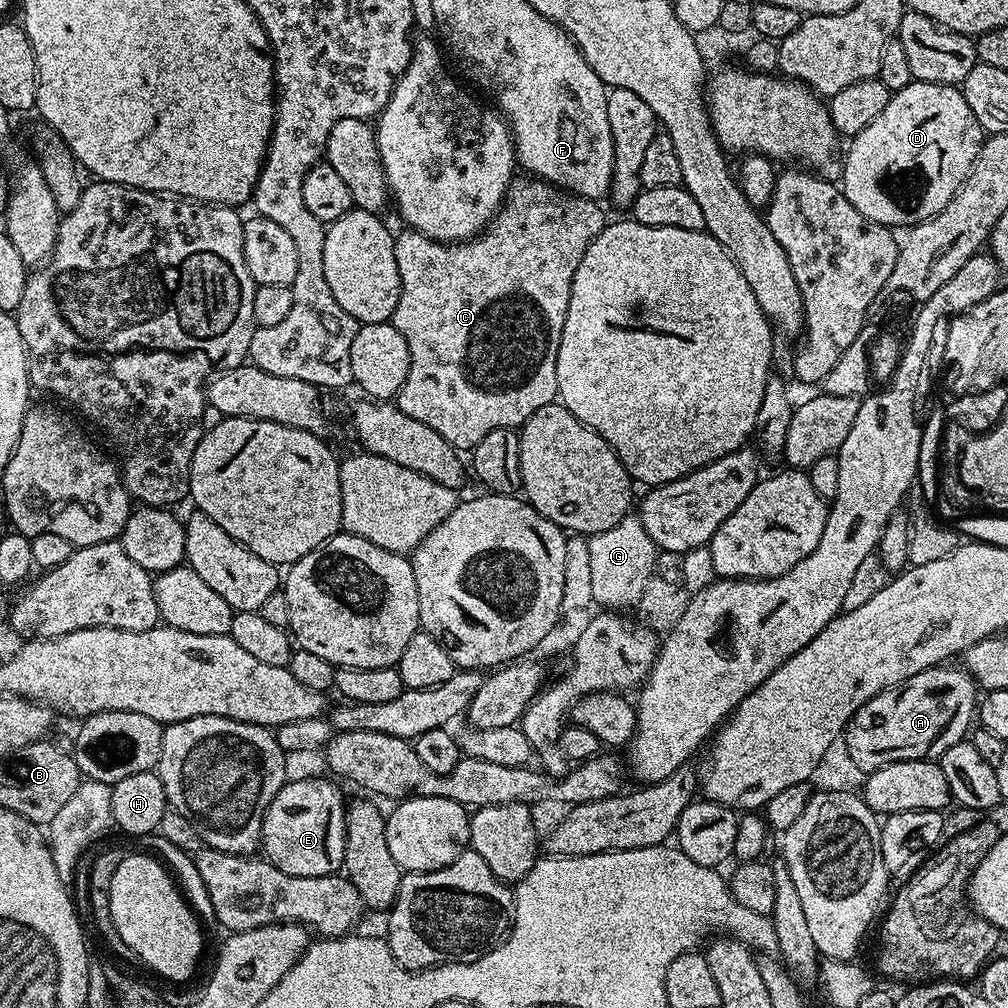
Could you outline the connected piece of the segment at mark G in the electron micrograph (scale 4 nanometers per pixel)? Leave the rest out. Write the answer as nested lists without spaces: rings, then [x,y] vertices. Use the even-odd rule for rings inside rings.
[[[629,514],[618,522],[618,526],[610,526],[610,530],[595,533],[588,540],[590,550],[590,586],[594,590],[594,601],[597,605],[608,610],[628,610],[628,607],[639,605],[643,592],[649,586],[654,576],[656,567],[656,555],[658,549],[656,543],[646,534],[642,522],[635,515]]]

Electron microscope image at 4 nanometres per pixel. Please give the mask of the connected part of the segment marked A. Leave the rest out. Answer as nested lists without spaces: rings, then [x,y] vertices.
[[[937,666],[922,670],[906,678],[902,683],[882,690],[852,715],[852,720],[843,736],[851,757],[865,774],[894,762],[939,758],[947,748],[969,735],[974,724],[974,715],[978,710],[978,685],[963,667],[948,667],[952,666]]]

